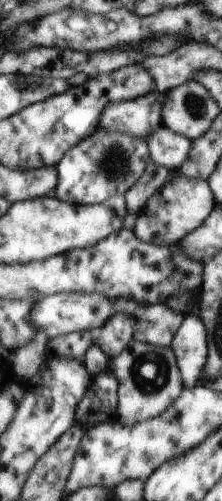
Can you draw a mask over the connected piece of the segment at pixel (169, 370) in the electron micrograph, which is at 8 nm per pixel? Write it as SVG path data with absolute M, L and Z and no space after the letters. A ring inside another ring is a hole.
M132 340L121 354L110 360L110 365L113 376L120 383L116 423L121 426L135 426L159 417L183 396L184 381L176 353L170 346L153 346Z

